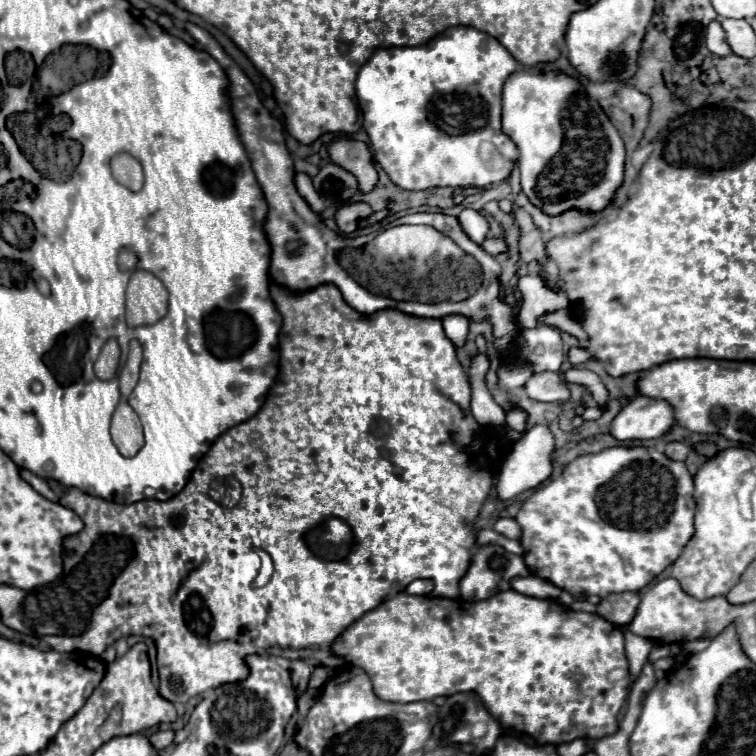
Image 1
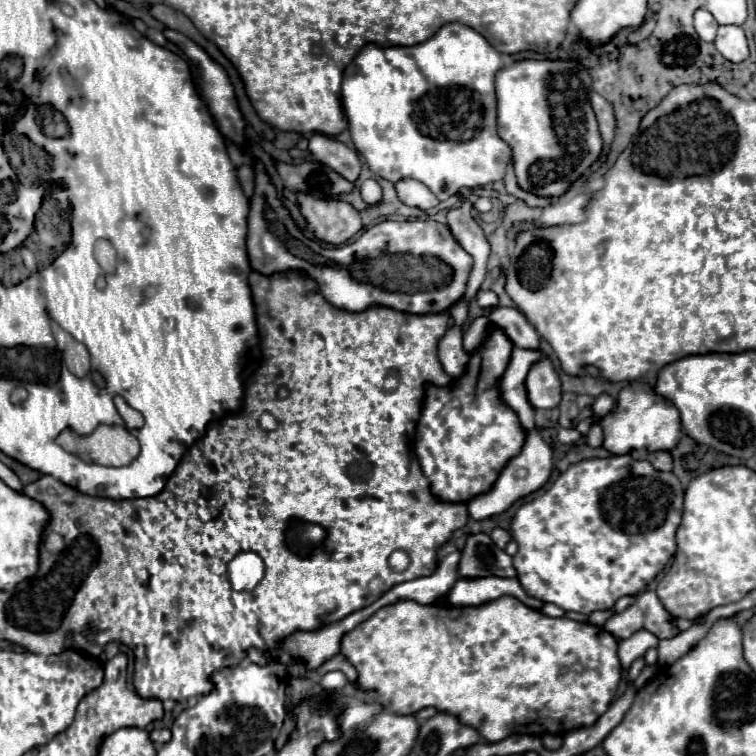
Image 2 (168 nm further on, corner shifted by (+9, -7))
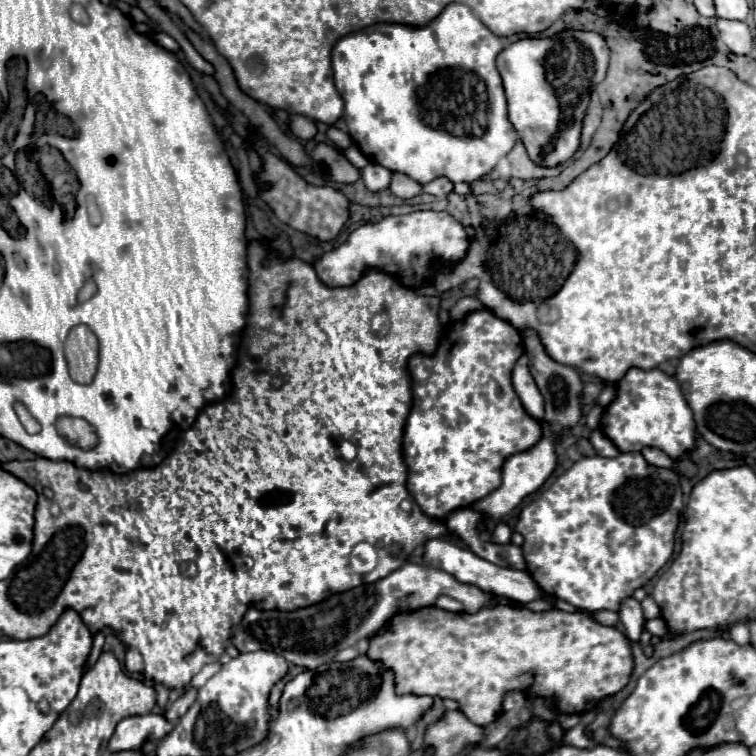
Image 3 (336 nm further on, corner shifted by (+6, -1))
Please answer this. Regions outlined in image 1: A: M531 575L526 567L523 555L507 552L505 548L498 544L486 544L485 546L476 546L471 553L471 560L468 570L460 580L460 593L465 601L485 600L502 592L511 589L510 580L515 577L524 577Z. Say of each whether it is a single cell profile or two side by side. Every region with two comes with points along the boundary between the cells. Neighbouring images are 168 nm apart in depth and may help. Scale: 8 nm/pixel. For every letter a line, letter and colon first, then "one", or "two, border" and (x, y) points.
A: one

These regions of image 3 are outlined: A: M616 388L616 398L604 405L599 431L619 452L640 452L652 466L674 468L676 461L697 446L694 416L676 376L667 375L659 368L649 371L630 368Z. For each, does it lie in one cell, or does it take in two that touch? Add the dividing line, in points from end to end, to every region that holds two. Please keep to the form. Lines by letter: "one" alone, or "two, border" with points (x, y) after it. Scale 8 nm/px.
A: two, border (638, 451), (643, 447), (660, 448), (674, 462)

